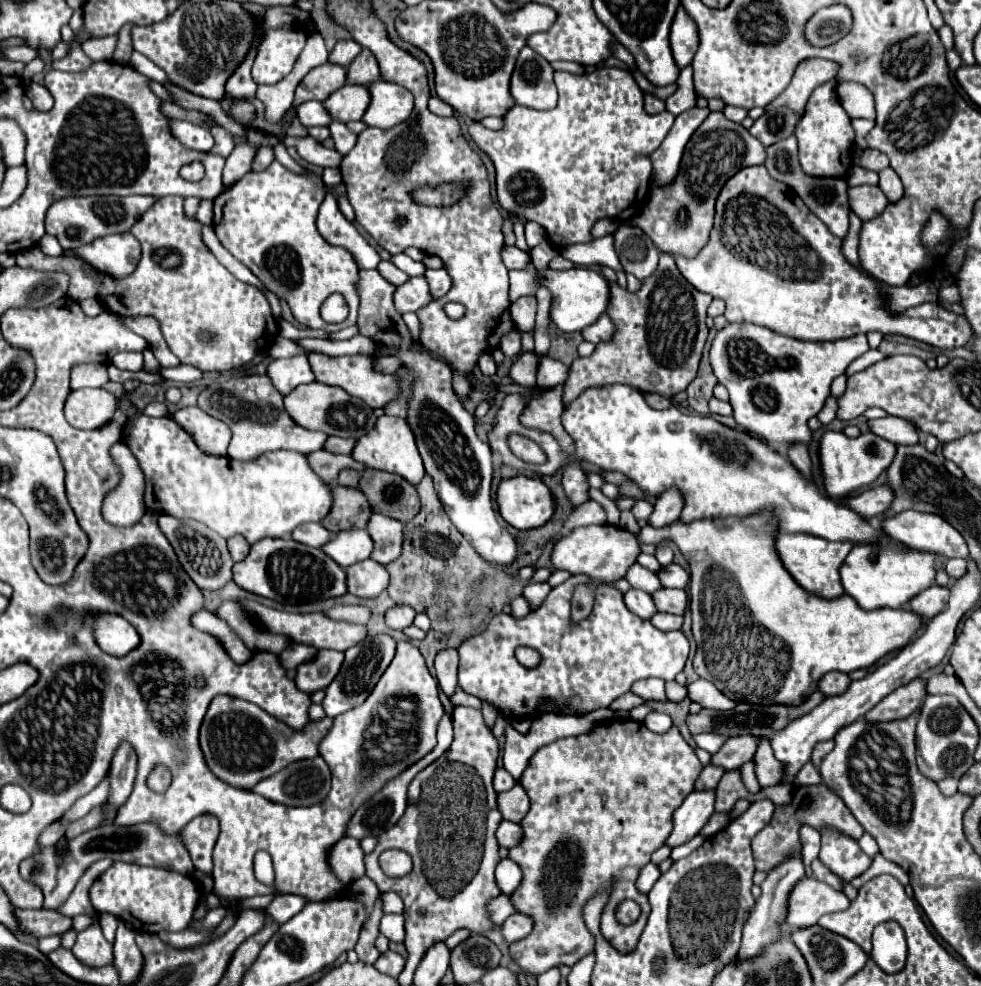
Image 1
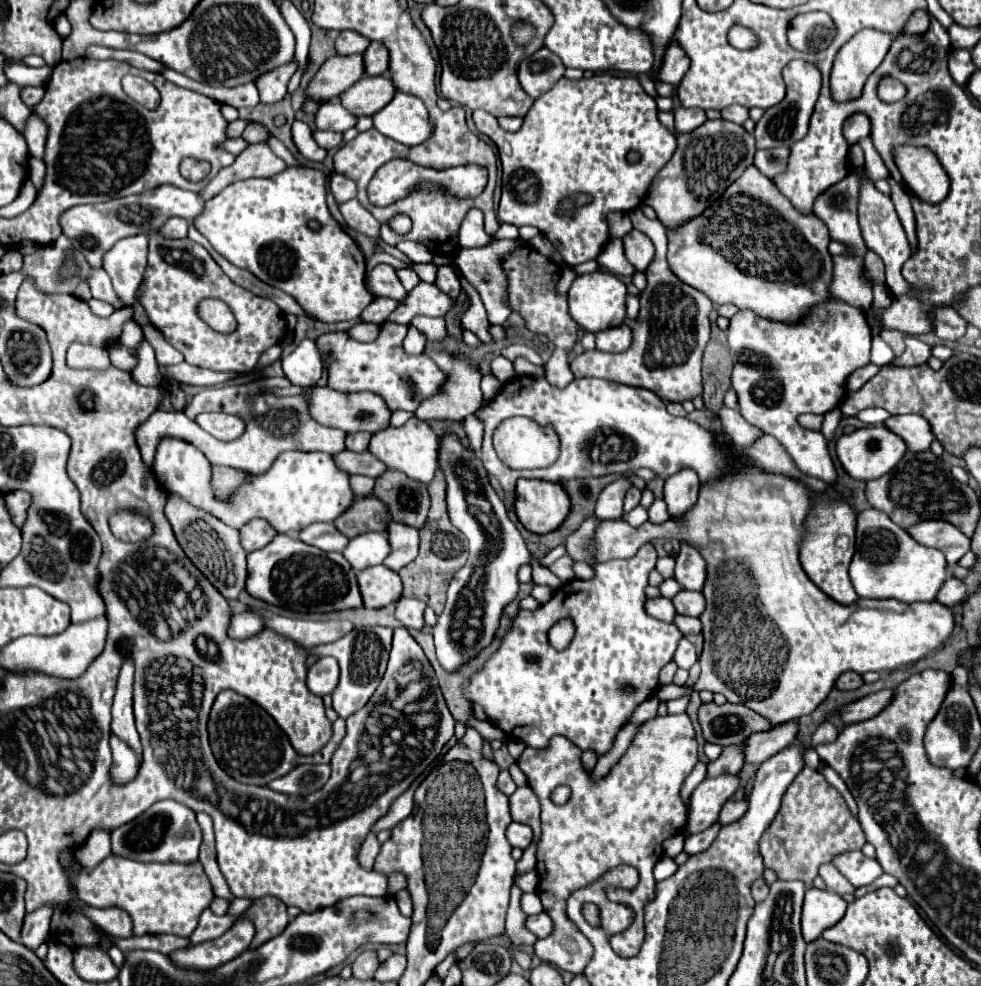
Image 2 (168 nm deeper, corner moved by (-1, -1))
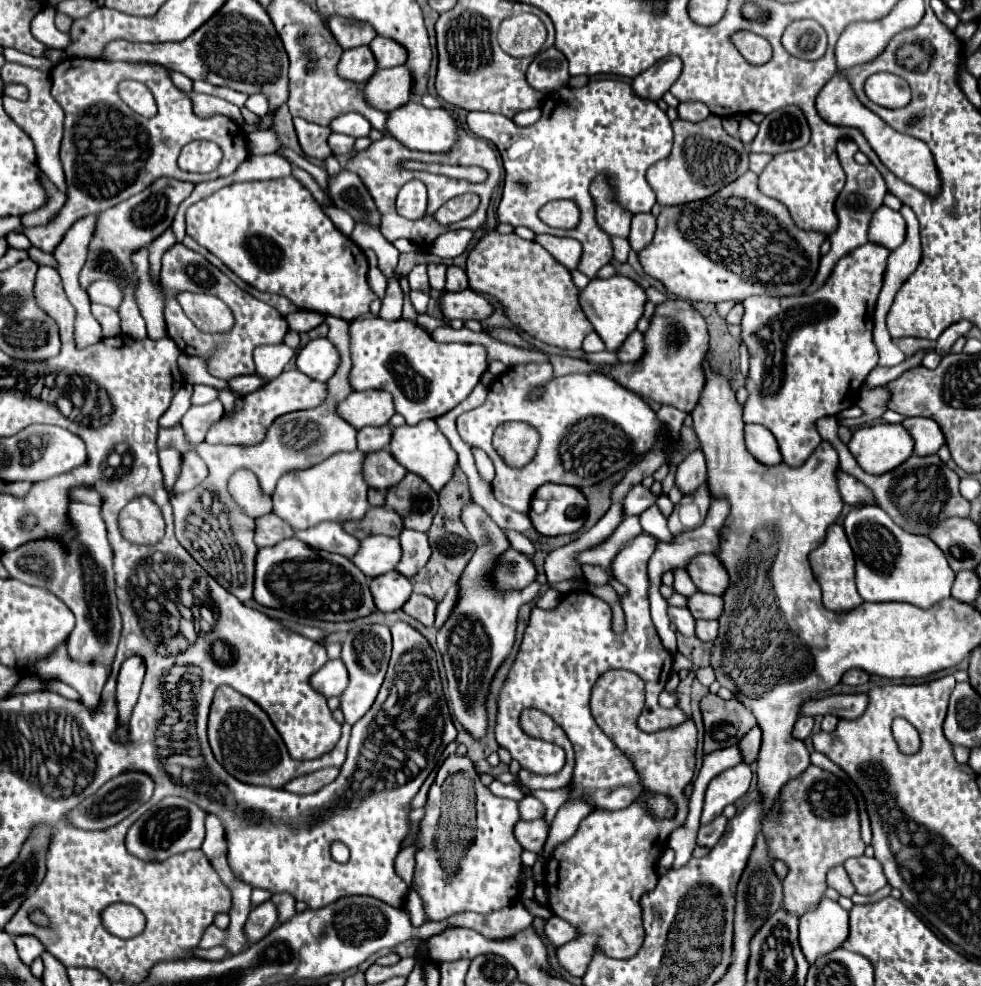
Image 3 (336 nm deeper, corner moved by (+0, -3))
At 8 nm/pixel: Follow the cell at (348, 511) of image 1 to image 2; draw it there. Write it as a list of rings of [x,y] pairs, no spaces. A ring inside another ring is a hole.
[[[367,495],[367,497],[357,497],[353,505],[333,521],[337,529],[345,537],[357,537],[367,531],[385,531],[387,523],[391,521],[389,511],[385,509],[385,503],[381,503],[377,497]]]

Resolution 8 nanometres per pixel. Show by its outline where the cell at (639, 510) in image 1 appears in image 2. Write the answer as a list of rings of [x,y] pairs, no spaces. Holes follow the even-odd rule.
[[[663,499],[653,501],[653,505],[647,511],[649,511],[649,521],[651,523],[661,523],[661,521],[667,521],[669,519],[669,513],[665,509],[665,501]]]

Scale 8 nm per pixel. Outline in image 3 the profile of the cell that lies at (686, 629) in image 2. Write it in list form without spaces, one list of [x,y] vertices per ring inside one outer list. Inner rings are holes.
[[[696,621],[696,637],[702,641],[716,641],[718,621]]]

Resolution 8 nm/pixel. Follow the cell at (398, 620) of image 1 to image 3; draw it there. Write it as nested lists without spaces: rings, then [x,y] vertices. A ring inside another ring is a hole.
[[[412,593],[412,597],[406,601],[406,605],[402,607],[402,611],[406,611],[410,617],[418,619],[422,625],[434,625],[434,613],[436,613],[436,601],[420,595],[420,593]]]

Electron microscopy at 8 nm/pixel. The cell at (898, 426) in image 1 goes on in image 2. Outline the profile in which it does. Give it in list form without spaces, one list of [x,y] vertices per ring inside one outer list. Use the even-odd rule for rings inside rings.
[[[891,415],[883,425],[899,435],[905,441],[907,449],[913,453],[927,451],[935,439],[931,425],[921,415]]]

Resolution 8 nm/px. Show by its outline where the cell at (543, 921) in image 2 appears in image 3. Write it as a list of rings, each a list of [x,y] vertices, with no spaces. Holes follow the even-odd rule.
[[[552,915],[552,917],[546,921],[544,935],[546,935],[556,947],[560,947],[560,945],[566,945],[568,941],[576,939],[576,937],[578,937],[578,929],[572,927],[570,923],[566,923],[564,919]]]

